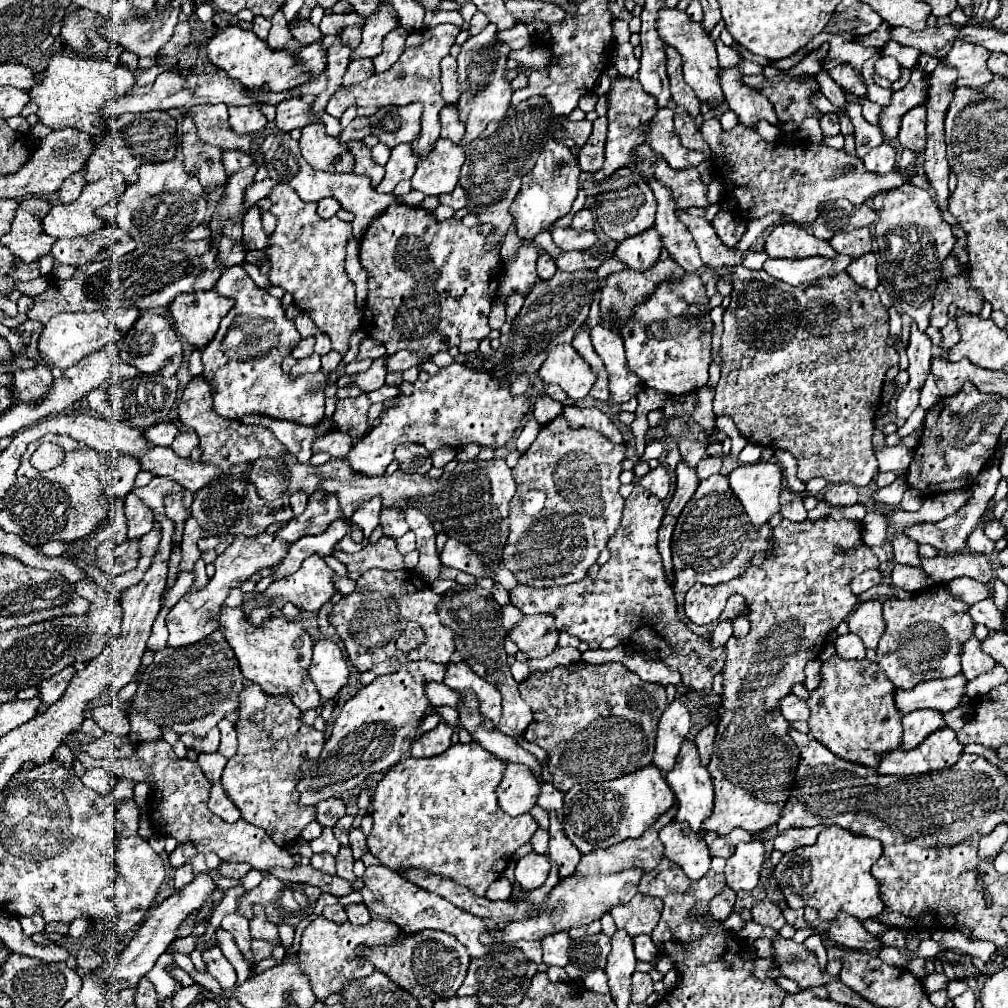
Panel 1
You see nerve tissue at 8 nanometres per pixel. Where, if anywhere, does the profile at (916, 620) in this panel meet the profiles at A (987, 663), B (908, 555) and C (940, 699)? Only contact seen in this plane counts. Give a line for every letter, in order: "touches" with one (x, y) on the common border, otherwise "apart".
A: touches (961, 651)
B: apart
C: touches (928, 680)

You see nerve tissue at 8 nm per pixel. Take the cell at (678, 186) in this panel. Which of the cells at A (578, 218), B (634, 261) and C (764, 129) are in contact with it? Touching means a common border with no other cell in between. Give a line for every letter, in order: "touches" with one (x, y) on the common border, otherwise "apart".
A: apart
B: apart
C: apart

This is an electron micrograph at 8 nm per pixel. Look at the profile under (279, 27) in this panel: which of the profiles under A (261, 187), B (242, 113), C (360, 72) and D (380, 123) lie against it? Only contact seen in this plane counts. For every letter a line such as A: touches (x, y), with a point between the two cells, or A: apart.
A: apart
B: apart
C: apart
D: apart

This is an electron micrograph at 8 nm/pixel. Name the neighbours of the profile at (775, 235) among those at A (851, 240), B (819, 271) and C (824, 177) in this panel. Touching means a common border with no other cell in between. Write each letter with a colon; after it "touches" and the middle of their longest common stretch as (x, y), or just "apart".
A: touches (832, 247)
B: touches (803, 257)
C: touches (796, 223)

